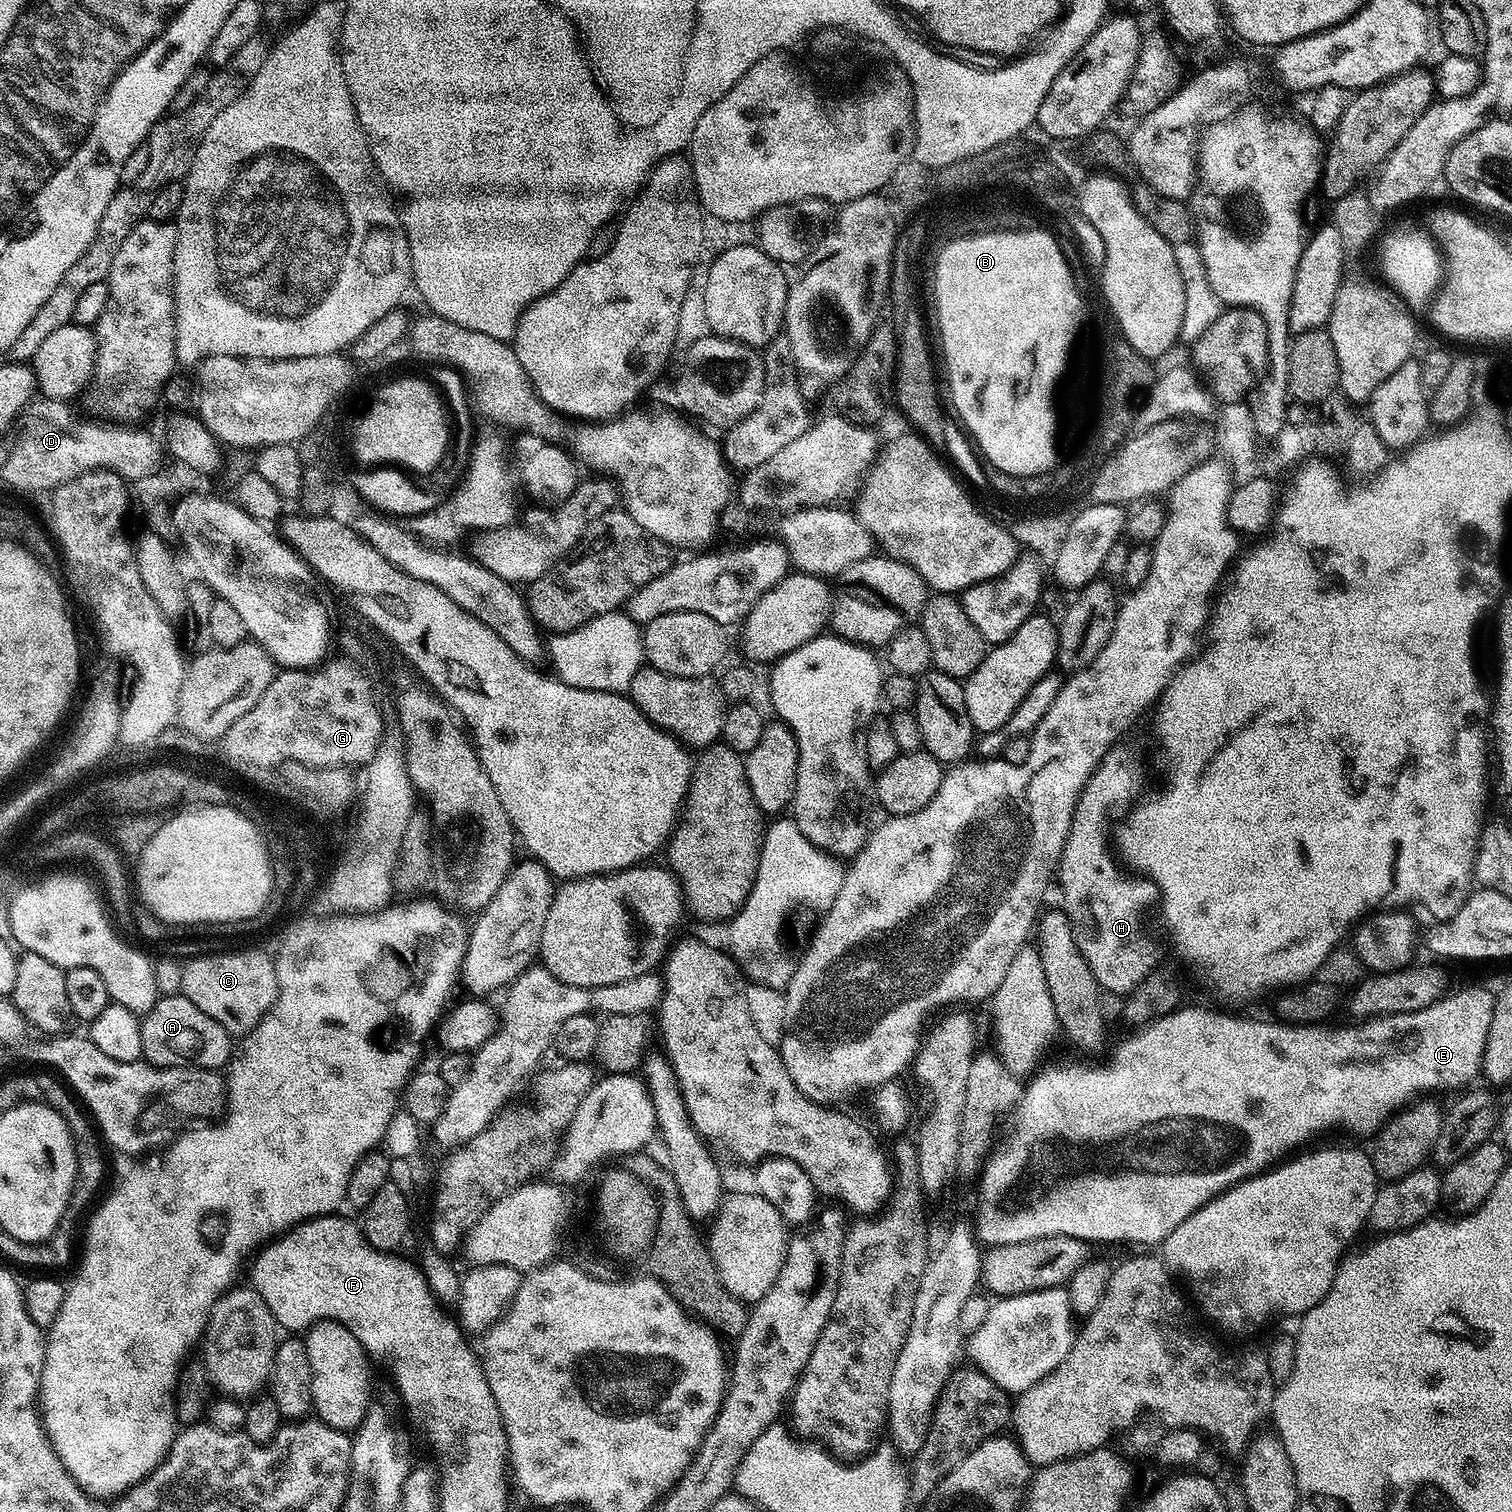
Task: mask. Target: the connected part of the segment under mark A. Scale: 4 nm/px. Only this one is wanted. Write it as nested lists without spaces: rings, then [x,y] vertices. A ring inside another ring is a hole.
[[[182,994],[161,996],[141,1019],[143,1059],[160,1068],[210,1068],[220,1070],[233,1059],[233,1037],[210,1014],[202,1014],[190,998]]]

